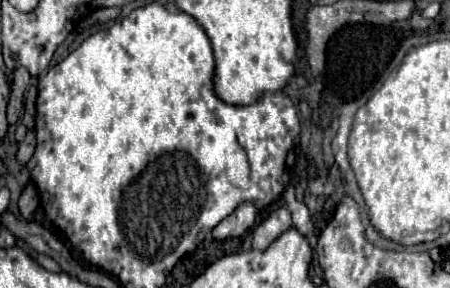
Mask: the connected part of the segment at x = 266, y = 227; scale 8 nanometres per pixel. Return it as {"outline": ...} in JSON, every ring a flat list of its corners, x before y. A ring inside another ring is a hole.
{"outline":[[286,207,276,209,274,213,268,215,268,219,264,219,252,235,252,247,258,251,266,251,270,247,270,243,274,243,284,231,288,231,292,227,292,219,290,219,290,211]]}

